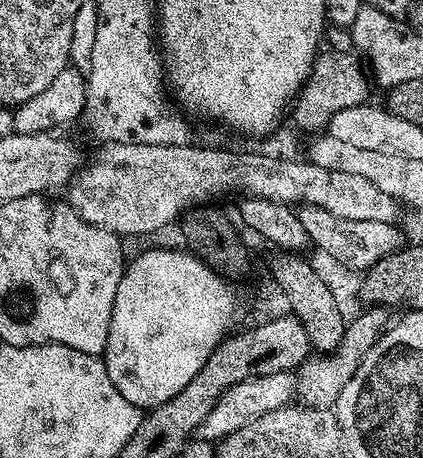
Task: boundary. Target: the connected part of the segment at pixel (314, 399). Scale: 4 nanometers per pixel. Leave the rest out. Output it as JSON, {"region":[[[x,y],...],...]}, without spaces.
{"region":[[[365,309],[365,314],[360,314],[356,319],[349,321],[344,327],[344,335],[341,343],[335,352],[325,356],[310,356],[299,368],[298,371],[298,394],[303,405],[312,406],[315,410],[332,410],[335,407],[338,396],[346,384],[358,372],[366,352],[374,348],[374,344],[379,342],[386,329],[386,321],[379,309]]]}

